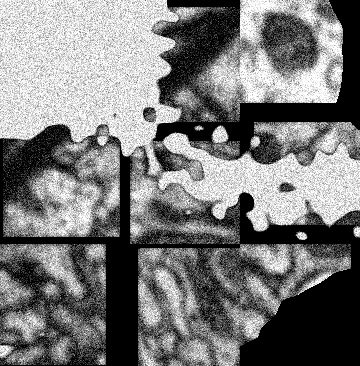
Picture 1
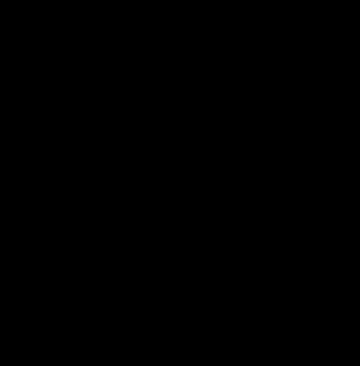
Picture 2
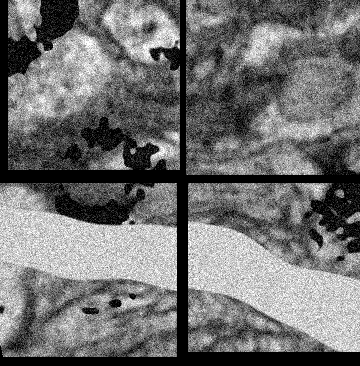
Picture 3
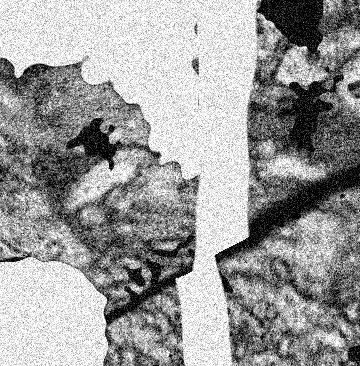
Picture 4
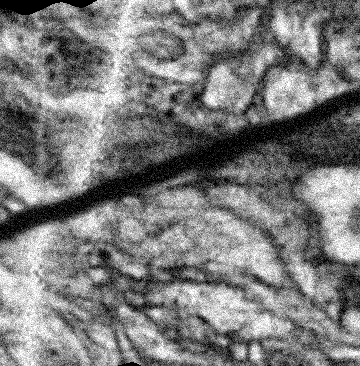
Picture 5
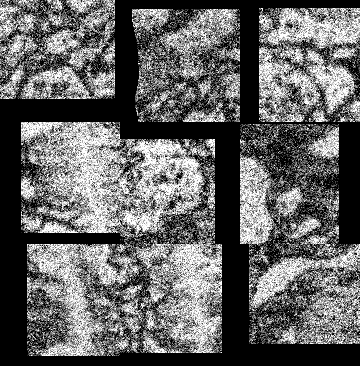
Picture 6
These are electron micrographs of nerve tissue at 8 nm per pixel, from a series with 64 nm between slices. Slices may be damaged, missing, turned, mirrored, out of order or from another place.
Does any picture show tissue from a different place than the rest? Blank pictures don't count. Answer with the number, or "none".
1

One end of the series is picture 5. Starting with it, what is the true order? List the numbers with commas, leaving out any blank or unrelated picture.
5, 4, 3, 6

